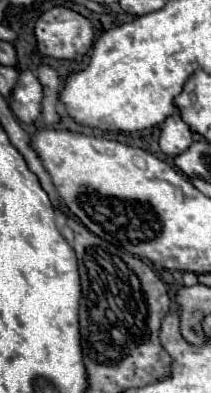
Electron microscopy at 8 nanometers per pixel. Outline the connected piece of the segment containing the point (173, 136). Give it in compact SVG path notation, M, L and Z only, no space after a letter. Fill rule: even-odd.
M177 113L167 117L167 121L163 123L163 129L161 129L161 135L159 135L161 151L167 153L169 157L177 157L191 143L193 143L193 133L187 127L187 123L183 123L183 119Z

